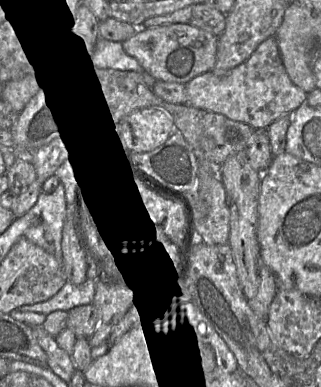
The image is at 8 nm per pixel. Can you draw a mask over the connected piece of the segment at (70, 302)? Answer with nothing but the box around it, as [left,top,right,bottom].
[19,278,95,316]

